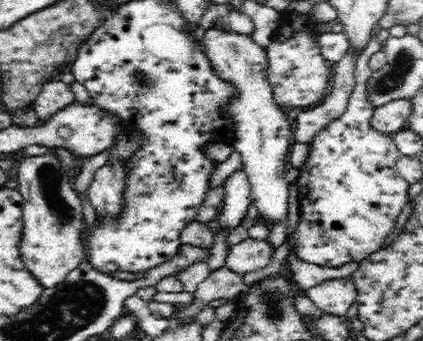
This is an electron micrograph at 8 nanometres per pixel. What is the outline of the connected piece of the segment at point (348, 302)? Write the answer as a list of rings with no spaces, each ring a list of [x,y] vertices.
[[[344,277],[313,286],[306,291],[306,296],[321,312],[344,317],[357,299],[357,288],[351,278]]]

